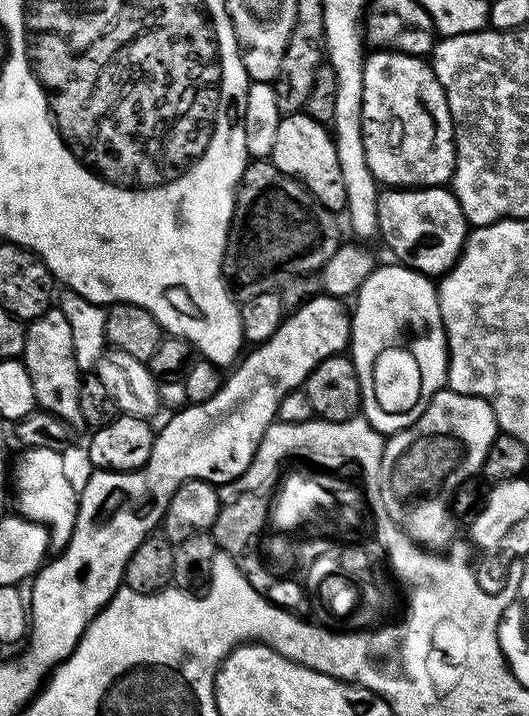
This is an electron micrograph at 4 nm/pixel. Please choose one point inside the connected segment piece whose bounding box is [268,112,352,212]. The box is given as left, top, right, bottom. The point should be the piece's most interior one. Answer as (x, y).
(302, 148)

